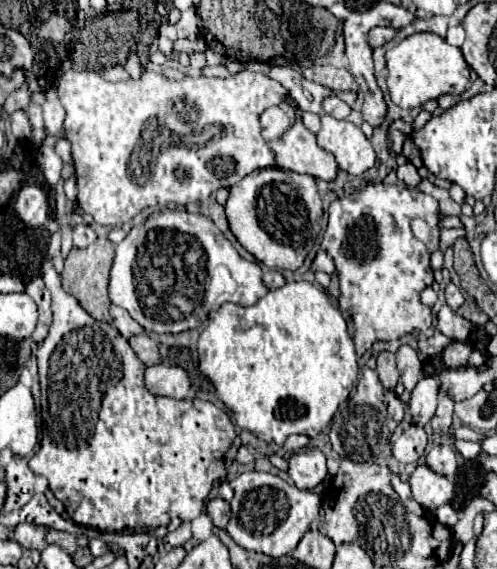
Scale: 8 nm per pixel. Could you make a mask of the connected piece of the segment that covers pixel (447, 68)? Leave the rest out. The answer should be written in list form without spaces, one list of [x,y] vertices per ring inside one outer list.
[[[414,33],[386,53],[388,91],[392,101],[402,107],[418,107],[440,95],[462,95],[470,89],[470,69],[458,47],[448,45],[436,33]]]

